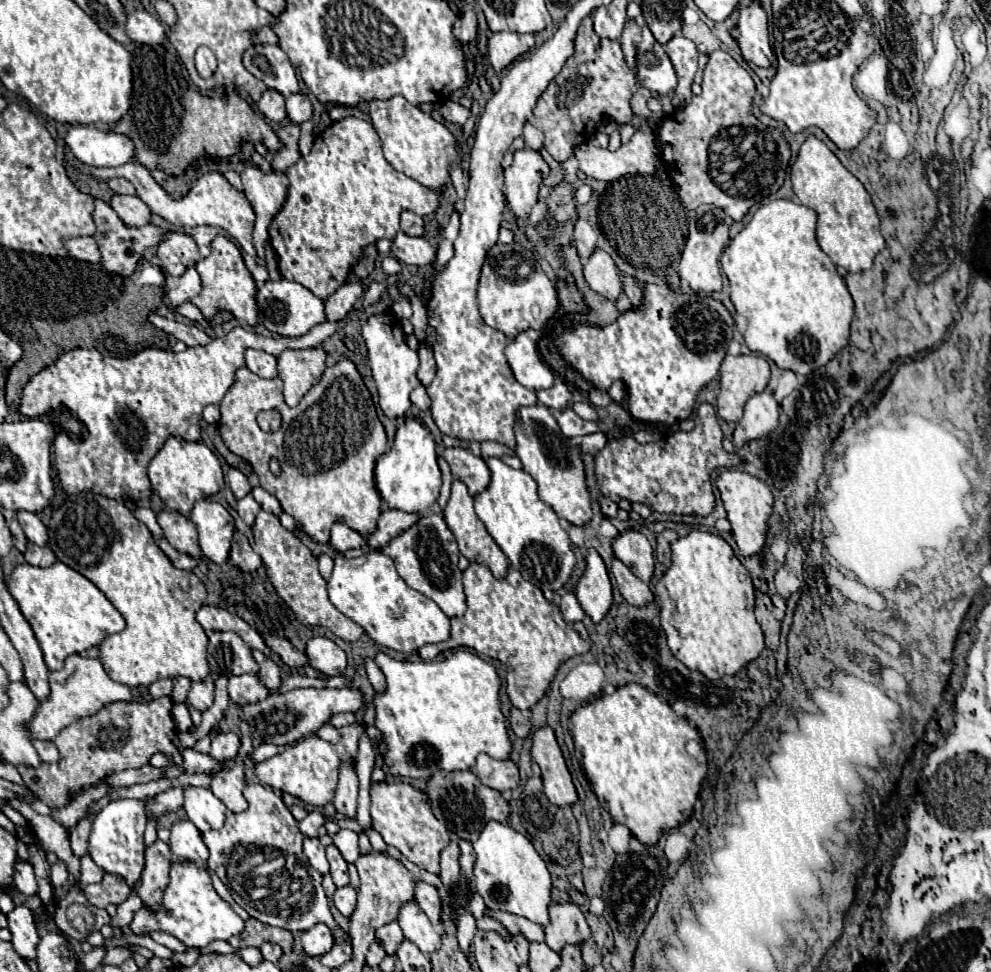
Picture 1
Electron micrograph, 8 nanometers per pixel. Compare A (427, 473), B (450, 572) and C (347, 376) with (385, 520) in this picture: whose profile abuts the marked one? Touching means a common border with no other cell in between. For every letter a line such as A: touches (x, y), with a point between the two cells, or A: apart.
A: touches (403, 510)
B: touches (403, 531)
C: touches (376, 523)

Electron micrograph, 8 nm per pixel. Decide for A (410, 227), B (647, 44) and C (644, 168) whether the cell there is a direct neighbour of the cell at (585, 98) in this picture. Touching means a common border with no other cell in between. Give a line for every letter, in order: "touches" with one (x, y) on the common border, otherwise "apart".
A: apart
B: touches (637, 79)
C: touches (579, 145)

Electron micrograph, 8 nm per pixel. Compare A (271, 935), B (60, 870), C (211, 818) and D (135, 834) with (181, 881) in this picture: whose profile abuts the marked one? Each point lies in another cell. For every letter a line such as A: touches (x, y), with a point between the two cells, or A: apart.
A: touches (239, 933)
B: apart
C: apart
D: apart

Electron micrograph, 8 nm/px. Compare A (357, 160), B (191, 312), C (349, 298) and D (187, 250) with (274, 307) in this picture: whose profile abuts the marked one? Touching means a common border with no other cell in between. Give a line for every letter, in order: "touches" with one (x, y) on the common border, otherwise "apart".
A: touches (304, 286)
B: apart
C: touches (324, 310)
D: apart

